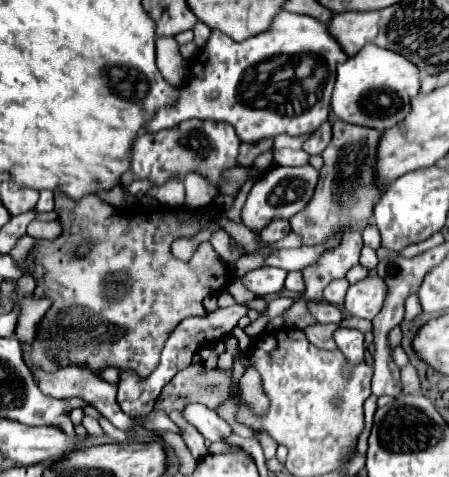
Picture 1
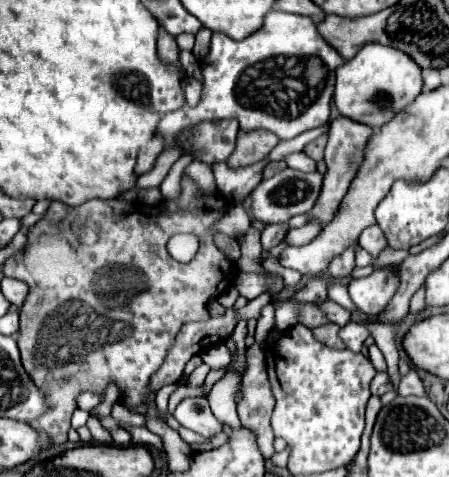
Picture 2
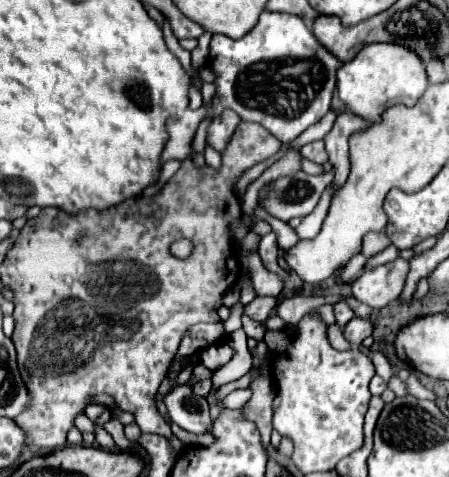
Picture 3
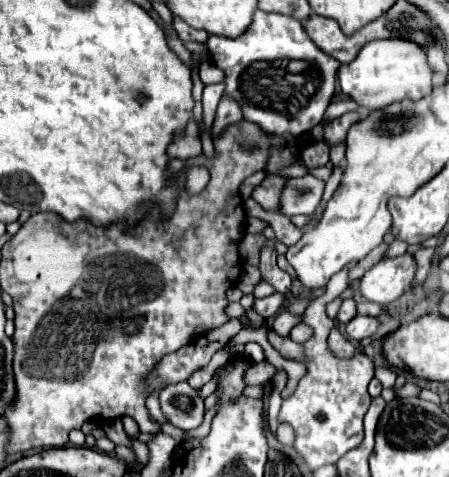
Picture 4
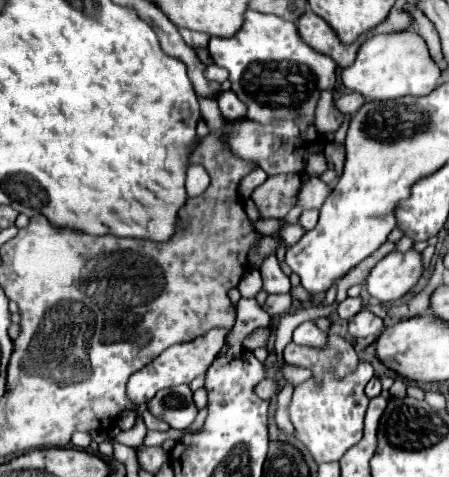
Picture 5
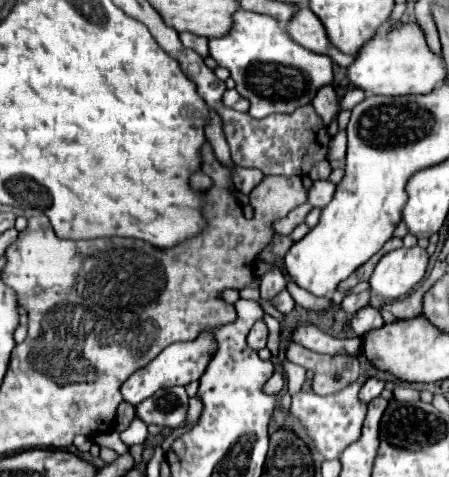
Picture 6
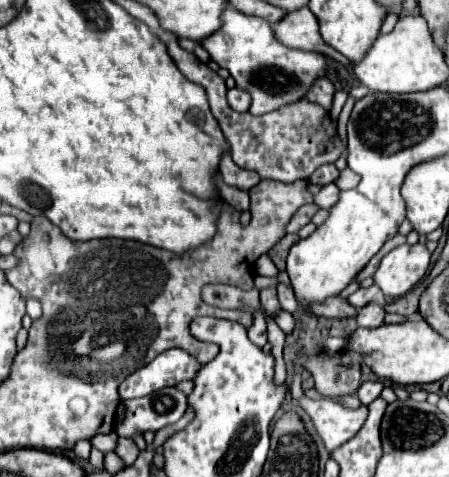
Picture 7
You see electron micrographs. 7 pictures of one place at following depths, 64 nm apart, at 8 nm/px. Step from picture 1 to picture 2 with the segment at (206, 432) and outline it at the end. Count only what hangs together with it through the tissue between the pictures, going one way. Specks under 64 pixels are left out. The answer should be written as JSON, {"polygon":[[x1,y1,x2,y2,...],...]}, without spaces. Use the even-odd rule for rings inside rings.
{"polygon":[[206,398,180,400,174,410,174,418,180,422,180,426,184,426,204,438,210,438,210,436,222,432,222,424,214,418]]}

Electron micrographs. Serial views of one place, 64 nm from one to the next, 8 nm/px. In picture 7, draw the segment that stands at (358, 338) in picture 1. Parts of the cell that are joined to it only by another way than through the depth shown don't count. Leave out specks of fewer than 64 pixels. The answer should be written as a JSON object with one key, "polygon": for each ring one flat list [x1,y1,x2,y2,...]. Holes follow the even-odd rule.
{"polygon":[[370,302,364,308,360,308,356,320,358,320,358,326,362,326,362,328,378,328,384,324,384,314,386,312,380,304]]}

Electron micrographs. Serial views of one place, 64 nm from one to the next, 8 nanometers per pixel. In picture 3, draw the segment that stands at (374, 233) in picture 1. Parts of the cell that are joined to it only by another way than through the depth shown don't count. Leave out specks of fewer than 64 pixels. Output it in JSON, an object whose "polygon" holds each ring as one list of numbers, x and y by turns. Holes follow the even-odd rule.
{"polygon":[[380,232,380,234,368,234,366,240,364,240,364,254,368,258,372,258,374,254,382,252,388,244,390,244,390,238,384,232]]}

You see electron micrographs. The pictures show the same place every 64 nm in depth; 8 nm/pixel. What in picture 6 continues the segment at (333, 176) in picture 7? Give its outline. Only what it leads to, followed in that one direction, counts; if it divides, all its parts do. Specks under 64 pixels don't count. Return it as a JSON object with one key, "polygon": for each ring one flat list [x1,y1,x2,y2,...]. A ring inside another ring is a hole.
{"polygon":[[324,160,324,162,316,164,316,168,312,168,312,172,310,172,308,176,310,176,314,182,316,182,316,180,328,180,330,172,332,172,332,168,330,168,330,164]]}

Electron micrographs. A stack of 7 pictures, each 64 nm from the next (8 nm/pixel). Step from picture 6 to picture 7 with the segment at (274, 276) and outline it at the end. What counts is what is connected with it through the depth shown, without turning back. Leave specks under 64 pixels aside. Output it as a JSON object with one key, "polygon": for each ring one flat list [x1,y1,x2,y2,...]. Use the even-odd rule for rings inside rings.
{"polygon":[[264,288,264,290,260,290,260,302,262,302,264,312,270,318,274,318,276,312,280,312,280,302,276,298,276,288]]}

